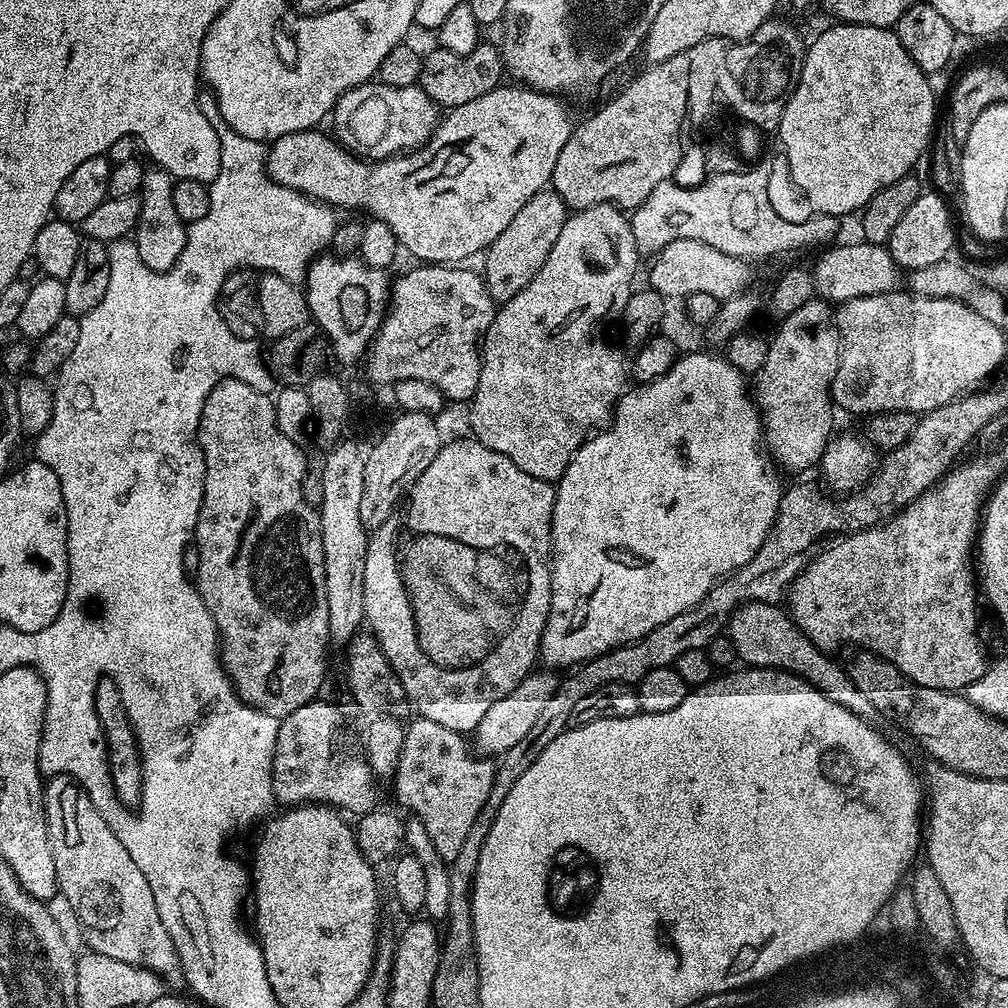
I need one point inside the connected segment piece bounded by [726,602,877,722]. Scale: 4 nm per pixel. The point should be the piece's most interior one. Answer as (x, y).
(764, 635)

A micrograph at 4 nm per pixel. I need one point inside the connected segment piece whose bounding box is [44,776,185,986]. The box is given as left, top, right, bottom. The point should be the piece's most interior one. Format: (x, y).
(112, 901)

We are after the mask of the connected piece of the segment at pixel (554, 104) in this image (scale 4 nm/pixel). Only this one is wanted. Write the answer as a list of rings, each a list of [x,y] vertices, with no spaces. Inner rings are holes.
[[[501,86],[482,94],[482,98],[474,98],[474,102],[466,102],[466,106],[449,108],[443,113],[442,119],[437,123],[432,136],[425,144],[412,151],[388,157],[387,160],[369,162],[342,147],[331,135],[323,136],[320,130],[309,130],[306,132],[295,132],[294,134],[282,134],[282,138],[271,141],[266,148],[266,167],[268,176],[282,186],[290,190],[298,190],[304,196],[310,196],[313,200],[323,200],[324,203],[332,205],[333,209],[340,208],[361,208],[373,220],[386,222],[390,230],[396,236],[396,243],[401,249],[404,248],[412,256],[417,256],[417,261],[424,264],[442,264],[445,266],[456,266],[461,262],[468,262],[471,256],[479,257],[493,242],[510,226],[514,214],[534,198],[534,194],[545,191],[549,187],[552,175],[554,174],[554,162],[558,162],[558,154],[562,154],[562,146],[570,138],[574,127],[574,119],[568,113],[568,108],[563,99],[555,94],[547,92],[534,92],[530,88],[515,86],[507,88]]]

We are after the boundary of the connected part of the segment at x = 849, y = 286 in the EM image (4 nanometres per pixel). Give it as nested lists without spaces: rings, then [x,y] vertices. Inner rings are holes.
[[[844,244],[841,248],[829,247],[822,256],[816,260],[816,265],[810,268],[812,286],[819,299],[827,300],[839,306],[847,300],[866,298],[874,294],[886,294],[897,291],[896,279],[902,275],[892,255],[888,253],[883,244]],[[832,248],[832,249],[831,249]]]

